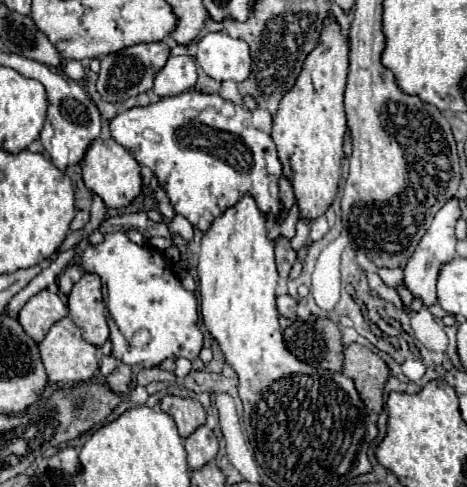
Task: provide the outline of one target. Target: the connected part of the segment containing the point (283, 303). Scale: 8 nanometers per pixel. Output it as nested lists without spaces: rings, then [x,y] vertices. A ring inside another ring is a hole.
[[[278,296],[276,298],[276,308],[286,318],[294,318],[296,316],[296,300],[292,296]]]

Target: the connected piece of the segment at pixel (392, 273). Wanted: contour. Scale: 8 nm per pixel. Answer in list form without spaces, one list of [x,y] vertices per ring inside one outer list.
[[[380,268],[378,274],[380,274],[380,278],[384,280],[384,284],[388,284],[388,286],[398,288],[398,286],[404,284],[404,272],[402,272],[400,268],[394,268],[394,270],[390,270],[390,268]]]

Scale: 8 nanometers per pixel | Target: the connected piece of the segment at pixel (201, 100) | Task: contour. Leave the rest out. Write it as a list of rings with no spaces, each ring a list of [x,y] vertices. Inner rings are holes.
[[[190,90],[172,98],[160,98],[158,102],[152,102],[144,108],[130,108],[122,114],[116,114],[110,120],[110,134],[120,146],[128,148],[142,166],[148,166],[156,172],[158,182],[166,186],[176,214],[182,214],[192,222],[192,226],[198,226],[202,232],[206,232],[212,220],[218,218],[226,208],[234,206],[246,192],[256,198],[258,208],[268,216],[282,208],[278,202],[278,178],[282,176],[282,164],[278,160],[276,146],[268,134],[256,130],[250,124],[250,118],[250,110],[246,110],[242,104],[224,100],[218,94]]]

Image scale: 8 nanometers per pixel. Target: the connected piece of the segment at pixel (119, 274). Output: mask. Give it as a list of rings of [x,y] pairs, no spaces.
[[[112,232],[104,236],[102,244],[84,250],[82,268],[84,272],[98,274],[108,290],[106,308],[116,324],[110,326],[116,360],[138,368],[152,368],[166,358],[198,358],[202,332],[198,326],[196,294],[182,286],[174,276],[172,264],[160,250],[148,244],[134,244],[126,232]]]

